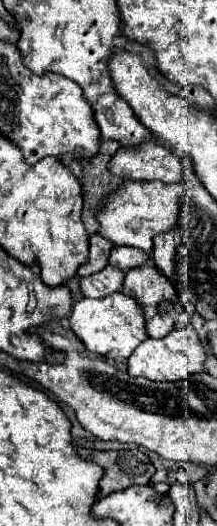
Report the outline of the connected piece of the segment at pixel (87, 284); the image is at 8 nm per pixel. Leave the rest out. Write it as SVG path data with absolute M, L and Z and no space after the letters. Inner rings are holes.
M105 266L101 272L81 278L81 294L85 298L103 298L113 292L119 292L123 288L123 276L125 274L121 270Z

